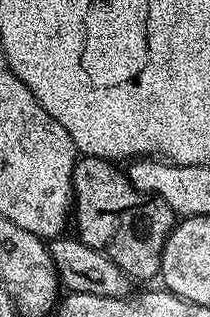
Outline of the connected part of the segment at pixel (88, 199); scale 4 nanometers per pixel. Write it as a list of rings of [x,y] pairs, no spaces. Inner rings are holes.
[[[82,155],[75,162],[72,227],[78,230],[76,235],[81,242],[116,261],[131,280],[157,280],[162,250],[176,222],[174,210],[159,195],[136,190],[129,178],[114,167],[117,166],[111,160],[95,155]]]

